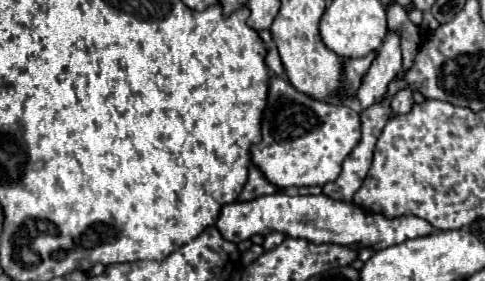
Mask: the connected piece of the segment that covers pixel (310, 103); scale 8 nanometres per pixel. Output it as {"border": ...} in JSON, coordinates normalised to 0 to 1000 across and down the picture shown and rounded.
{"border":[[[565,270],[540,427],[540,520],[520,520],[520,577],[573,669],[668,662],[697,633],[705,569],[742,498],[742,448],[742,406],[730,384],[614,335],[598,292]]]}

